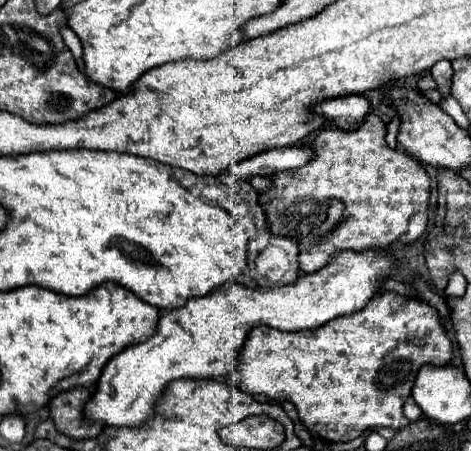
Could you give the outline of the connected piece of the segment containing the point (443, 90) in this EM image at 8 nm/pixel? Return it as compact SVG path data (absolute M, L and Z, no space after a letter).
M436 62L430 68L430 74L436 80L440 94L448 96L450 94L450 80L452 80L452 66L450 66L450 62Z

